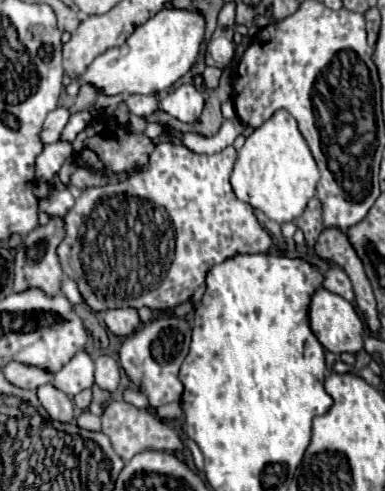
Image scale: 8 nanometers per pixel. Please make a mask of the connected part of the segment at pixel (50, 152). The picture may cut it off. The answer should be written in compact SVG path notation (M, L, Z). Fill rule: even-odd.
M59 141L55 145L45 145L43 153L37 157L37 165L35 165L35 171L37 171L37 181L49 181L55 177L55 169L59 169L63 165L63 161L67 157L73 155L73 147L71 143L65 143L65 141Z

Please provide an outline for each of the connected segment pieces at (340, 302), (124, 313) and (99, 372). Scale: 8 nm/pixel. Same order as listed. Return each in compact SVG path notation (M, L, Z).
M323 287L311 295L309 325L311 325L311 331L315 333L315 337L319 339L319 343L325 349L329 349L331 353L343 353L343 351L357 353L359 349L363 349L363 321L361 321L359 313L341 295L335 295Z
M107 309L105 311L105 325L109 327L111 333L115 335L129 335L137 329L139 325L139 315L137 315L137 309Z
M103 355L95 359L95 383L105 391L115 391L119 385L119 365L115 359Z

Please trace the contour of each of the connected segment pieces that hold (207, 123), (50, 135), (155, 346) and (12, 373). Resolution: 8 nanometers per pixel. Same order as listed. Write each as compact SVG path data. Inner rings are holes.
M229 71L223 73L221 81L219 81L219 87L209 91L207 99L205 99L205 109L201 113L201 117L197 119L197 123L193 123L191 127L187 127L187 131L193 131L193 133L199 133L203 137L213 137L221 123L223 123L223 115L221 115L221 103L231 99L231 75Z
M59 107L55 111L51 111L43 123L43 131L41 131L41 141L43 143L55 143L61 139L61 133L65 129L65 125L69 123L69 109Z
M157 317L141 325L133 335L125 337L119 349L119 361L129 379L147 395L153 409L179 401L183 393L183 383L179 381L179 369L189 353L191 345L191 325L179 317Z
M9 361L3 367L3 375L11 385L21 387L21 389L31 389L31 391L53 381L53 375L49 375L47 371L41 371L37 367L25 367L25 365L13 363L13 361Z

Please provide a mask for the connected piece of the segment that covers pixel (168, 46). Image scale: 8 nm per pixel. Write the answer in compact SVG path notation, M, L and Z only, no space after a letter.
M167 7L151 17L147 23L139 25L133 35L121 47L111 47L103 55L99 55L87 71L77 77L67 91L77 95L83 85L95 87L97 93L103 95L151 95L169 91L197 61L199 47L203 41L205 21L199 11L183 11L175 7Z

